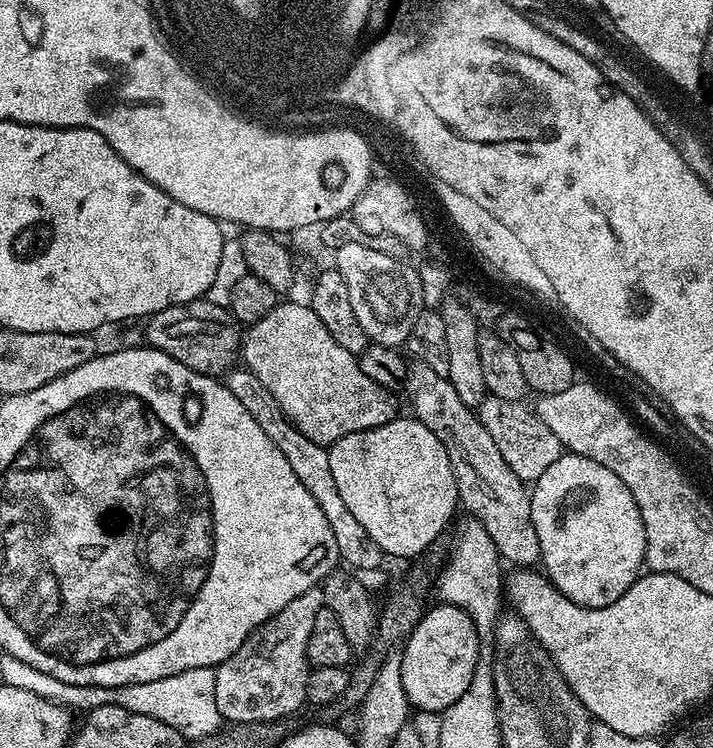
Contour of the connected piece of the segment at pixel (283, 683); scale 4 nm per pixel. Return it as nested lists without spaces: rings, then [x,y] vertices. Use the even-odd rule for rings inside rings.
[[[323,587],[298,594],[294,602],[286,602],[278,614],[254,629],[230,658],[216,665],[211,703],[222,719],[232,724],[263,726],[280,722],[283,716],[292,716],[300,707],[305,707],[306,678],[310,671],[306,646],[310,630],[314,630],[314,618],[318,618],[318,610],[323,608]]]

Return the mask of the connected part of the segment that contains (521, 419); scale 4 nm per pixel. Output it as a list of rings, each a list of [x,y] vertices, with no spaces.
[[[488,394],[478,405],[478,415],[482,426],[486,426],[486,434],[494,438],[494,446],[498,446],[510,470],[514,470],[514,474],[518,474],[520,480],[535,482],[542,478],[542,474],[546,474],[549,466],[554,466],[554,462],[558,462],[562,454],[562,445],[558,442],[554,430],[542,423],[539,415],[532,413],[531,416],[524,406],[523,403],[503,400]]]

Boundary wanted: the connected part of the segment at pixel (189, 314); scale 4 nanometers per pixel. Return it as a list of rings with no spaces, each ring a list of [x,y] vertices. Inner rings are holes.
[[[207,298],[191,300],[185,304],[171,304],[166,310],[151,313],[148,322],[147,343],[159,352],[165,352],[170,358],[182,362],[190,370],[204,376],[219,377],[237,363],[238,349],[242,344],[238,321],[229,309],[214,306],[214,302]]]

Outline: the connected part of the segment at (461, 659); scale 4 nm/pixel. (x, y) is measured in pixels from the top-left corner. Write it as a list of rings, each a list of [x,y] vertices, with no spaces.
[[[443,602],[437,603],[437,605],[437,608],[432,608],[429,612],[427,609],[421,615],[420,621],[403,641],[403,644],[405,643],[404,653],[399,653],[398,659],[402,670],[402,690],[406,690],[409,705],[416,710],[442,714],[447,708],[454,706],[454,702],[458,702],[458,698],[462,698],[462,694],[466,694],[476,673],[476,666],[482,660],[482,656],[480,656],[482,637],[472,619],[461,608]]]

